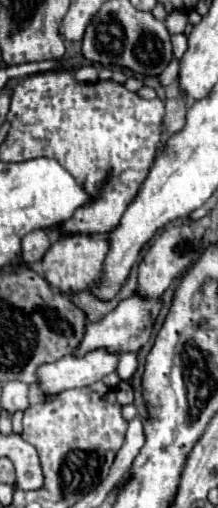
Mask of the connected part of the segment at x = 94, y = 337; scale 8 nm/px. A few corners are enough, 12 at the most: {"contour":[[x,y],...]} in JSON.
{"contour":[[140,295],[86,325],[76,349],[116,355],[148,341],[162,307]]}

